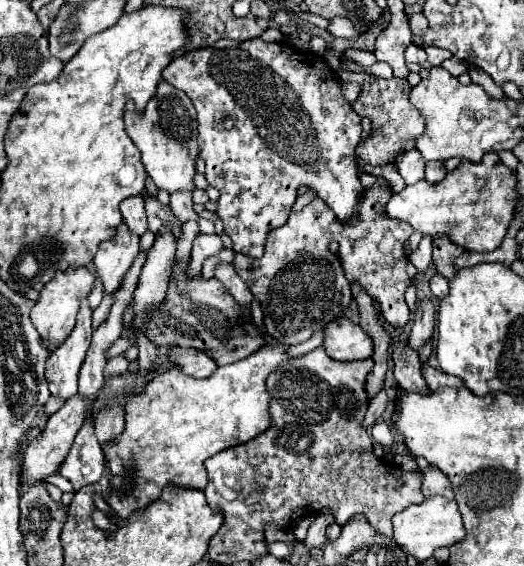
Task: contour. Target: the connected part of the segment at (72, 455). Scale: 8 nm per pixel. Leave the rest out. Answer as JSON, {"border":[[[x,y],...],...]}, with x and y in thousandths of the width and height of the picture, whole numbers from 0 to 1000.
{"border":[[[170,719],[166,744],[158,747],[158,758],[147,765],[139,790],[135,790],[124,818],[113,829],[113,839],[132,846],[139,853],[143,867],[151,867],[155,860],[185,853],[193,846],[193,836],[200,829],[197,822],[200,822],[197,797],[181,772],[177,726]]]}

